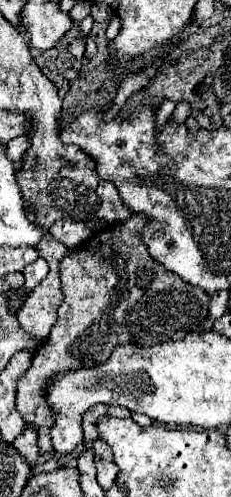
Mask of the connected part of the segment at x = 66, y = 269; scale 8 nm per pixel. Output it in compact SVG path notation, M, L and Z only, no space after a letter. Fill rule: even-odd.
M133 214L127 222L105 226L59 264L61 290L65 296L59 308L59 320L47 342L37 348L33 366L19 380L17 388L17 410L27 424L39 428L41 452L54 451L49 432L55 424L55 412L47 402L47 386L51 386L53 378L71 370L99 366L107 362L115 346L121 344L159 344L171 338L185 338L191 330L205 330L209 296L205 290L191 288L151 258L139 238L147 222L149 218L145 214Z

